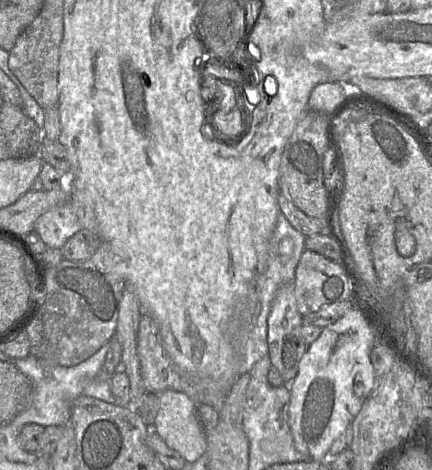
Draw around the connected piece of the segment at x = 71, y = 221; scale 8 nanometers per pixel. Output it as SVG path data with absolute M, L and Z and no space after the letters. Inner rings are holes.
M70 202L54 207L35 222L34 230L49 248L59 248L82 229Z

